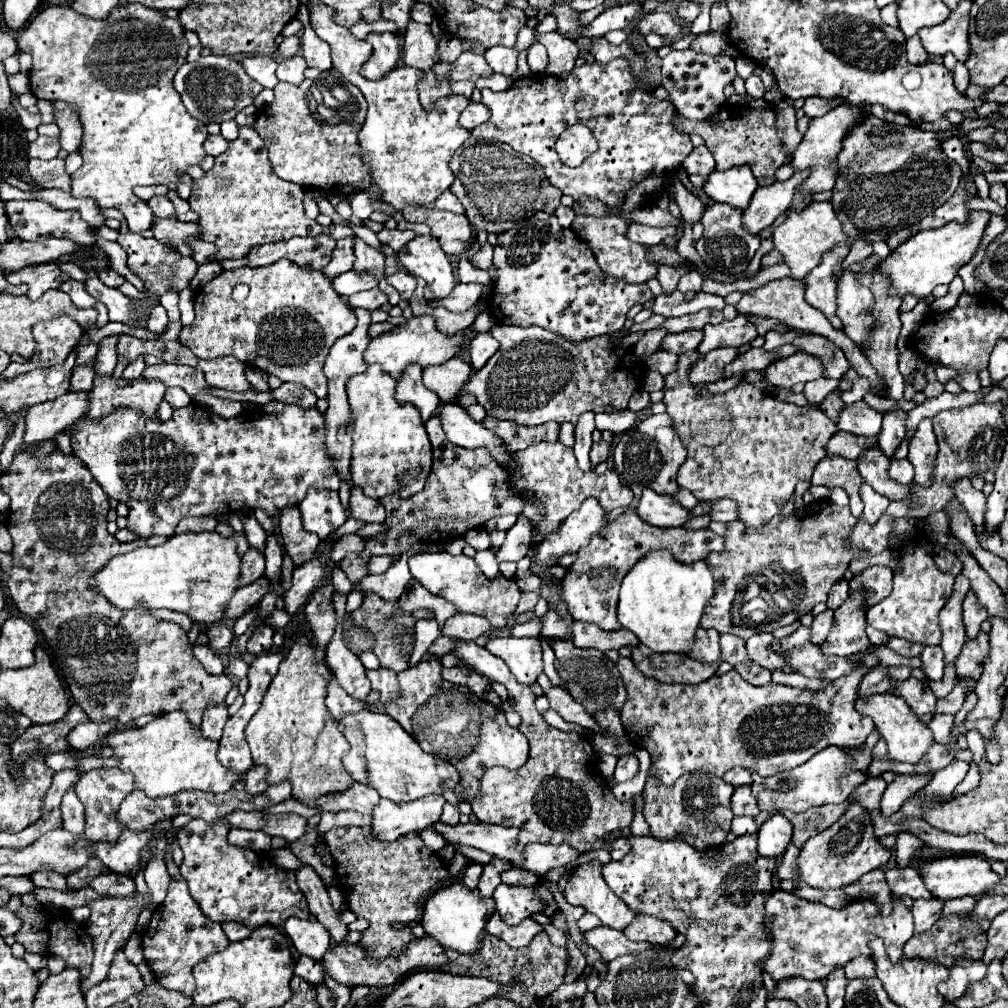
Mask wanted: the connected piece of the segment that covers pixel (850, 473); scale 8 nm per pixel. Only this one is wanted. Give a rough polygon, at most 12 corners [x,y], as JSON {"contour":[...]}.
{"contour":[[840,456],[824,458],[810,480],[828,488],[842,486],[850,510],[862,516],[858,494],[862,476],[856,462]]}

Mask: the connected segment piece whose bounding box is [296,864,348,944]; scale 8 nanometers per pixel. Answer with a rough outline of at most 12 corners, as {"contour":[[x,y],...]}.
{"contour":[[304,864],[296,882],[310,914],[328,928],[336,944],[348,938],[348,926],[332,908],[326,886]]}

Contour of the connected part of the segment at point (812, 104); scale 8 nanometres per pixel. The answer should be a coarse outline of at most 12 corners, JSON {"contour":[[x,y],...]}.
{"contour":[[810,98],[804,104],[808,118],[822,116],[844,100]]}

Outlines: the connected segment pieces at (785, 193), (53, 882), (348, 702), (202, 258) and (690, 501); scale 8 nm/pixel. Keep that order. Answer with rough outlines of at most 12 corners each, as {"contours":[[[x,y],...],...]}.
{"contours":[[[806,172],[758,188],[742,216],[754,234],[790,208]],[[38,870],[30,880],[38,888],[74,892],[64,876],[52,870]],[[332,676],[326,706],[336,720],[364,710],[364,702],[348,696]],[[190,240],[194,260],[206,264],[216,252],[214,244]],[[679,488],[674,498],[688,510],[699,503],[689,490]]]}

